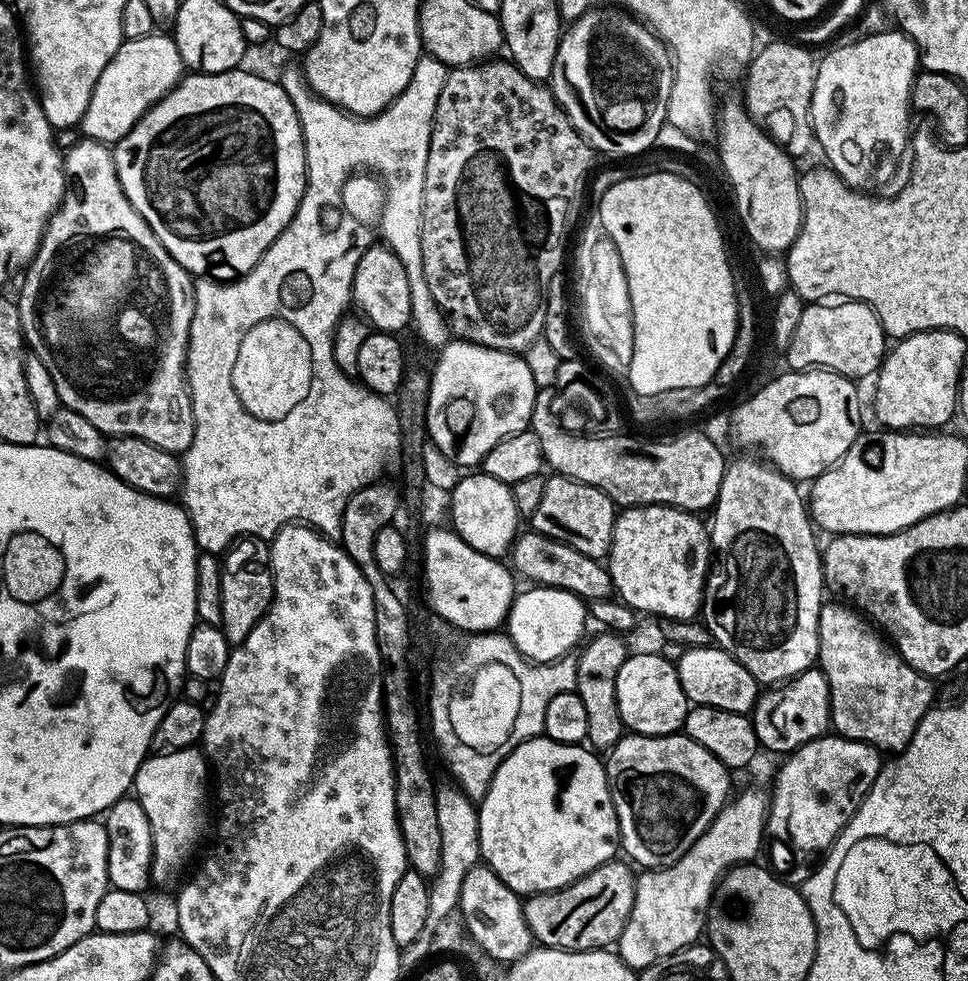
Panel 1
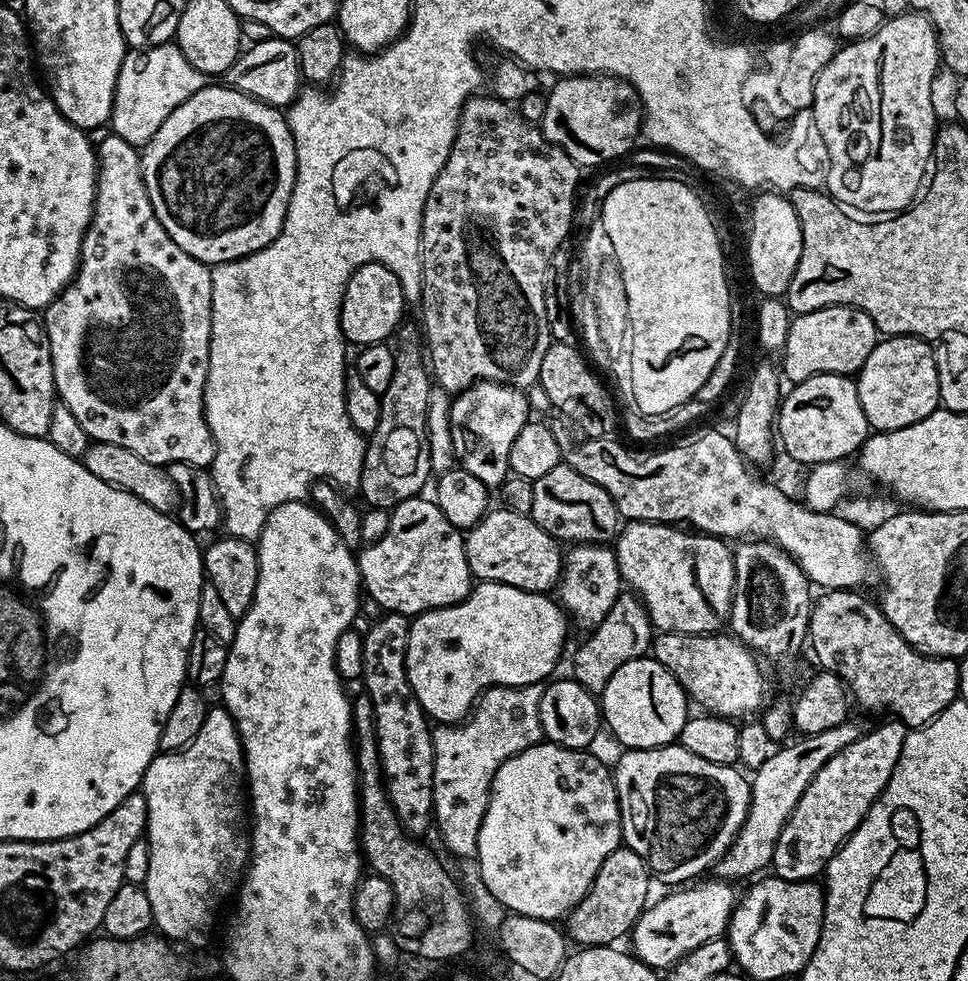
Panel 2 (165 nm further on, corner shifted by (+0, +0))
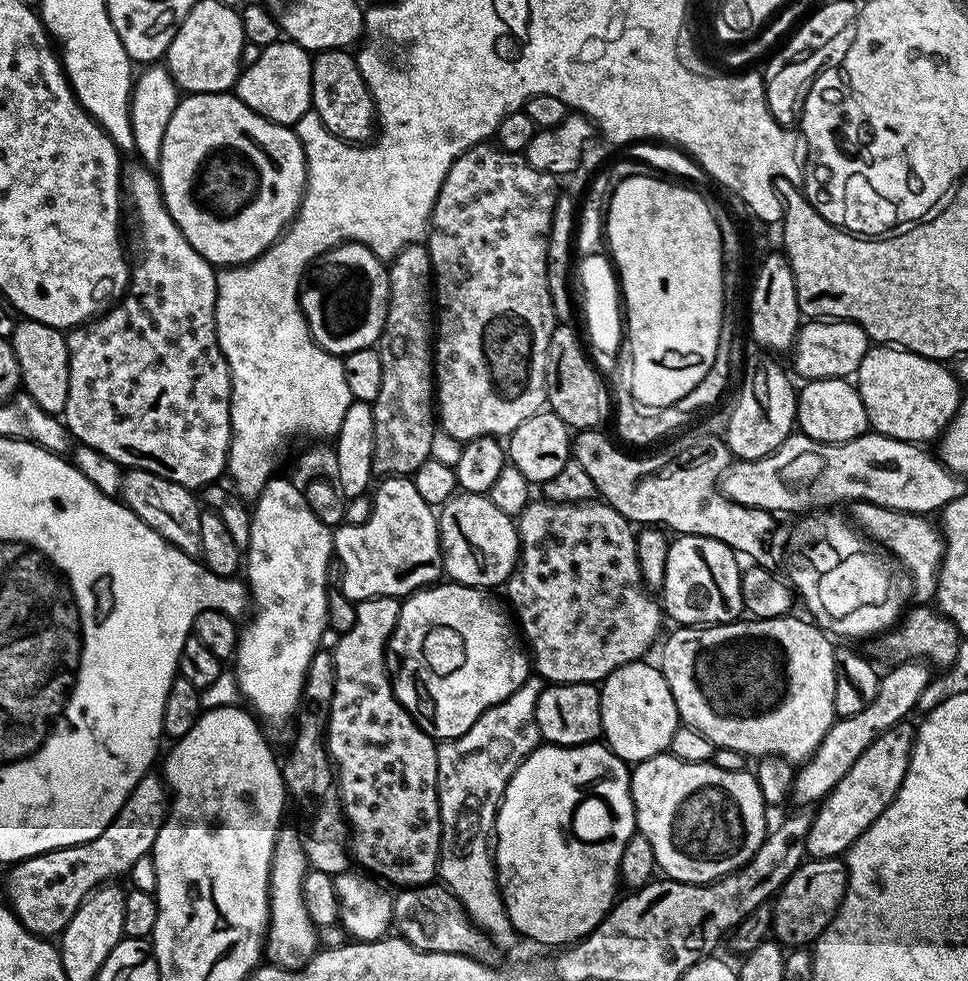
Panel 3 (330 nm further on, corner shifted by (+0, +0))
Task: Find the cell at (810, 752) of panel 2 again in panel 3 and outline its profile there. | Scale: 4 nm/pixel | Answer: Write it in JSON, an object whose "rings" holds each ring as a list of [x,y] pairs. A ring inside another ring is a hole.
{"rings":[[[900,662],[880,677],[878,695],[858,714],[841,716],[830,726],[826,738],[818,746],[812,759],[803,761],[796,773],[796,781],[792,786],[791,803],[796,806],[812,806],[824,799],[842,778],[846,778],[846,770],[862,758],[862,750],[870,746],[886,730],[895,728],[897,724],[907,721],[908,715],[916,712],[916,703],[930,681],[930,668],[924,662]],[[929,672],[929,674],[928,674]],[[813,803],[813,804],[812,804]],[[812,804],[812,805],[808,805]]]}

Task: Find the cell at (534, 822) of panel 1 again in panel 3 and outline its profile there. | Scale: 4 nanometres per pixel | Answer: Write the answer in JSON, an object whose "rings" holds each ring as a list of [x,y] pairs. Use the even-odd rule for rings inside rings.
{"rings":[[[593,742],[591,744],[580,744],[576,748],[561,748],[559,744],[545,743],[543,746],[538,746],[529,754],[526,759],[518,766],[518,770],[510,778],[510,782],[506,786],[504,791],[504,797],[500,799],[500,808],[496,811],[496,827],[494,829],[494,863],[496,865],[496,881],[500,883],[500,896],[504,900],[504,905],[508,911],[508,917],[512,923],[512,927],[516,929],[517,933],[521,937],[529,936],[532,940],[537,940],[540,944],[560,944],[556,946],[568,946],[577,940],[584,939],[592,931],[597,928],[600,923],[607,916],[613,904],[618,899],[618,893],[616,893],[616,884],[621,883],[620,879],[620,863],[622,862],[622,850],[626,850],[626,842],[630,842],[630,838],[636,832],[636,811],[634,810],[634,802],[632,801],[632,774],[629,765],[625,761],[619,760],[616,755],[613,754],[612,749],[605,746],[600,742]]]}

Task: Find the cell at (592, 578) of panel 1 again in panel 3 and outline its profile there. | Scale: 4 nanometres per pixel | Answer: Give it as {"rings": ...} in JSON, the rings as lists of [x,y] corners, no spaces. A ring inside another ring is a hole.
{"rings":[[[461,491],[439,509],[438,523],[444,576],[451,583],[481,590],[507,585],[520,562],[520,530],[513,517],[502,514],[487,494]]]}

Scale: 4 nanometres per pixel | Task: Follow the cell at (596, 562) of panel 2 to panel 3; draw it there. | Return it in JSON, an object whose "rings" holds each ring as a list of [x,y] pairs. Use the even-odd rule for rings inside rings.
{"rings":[[[536,498],[518,518],[518,527],[520,562],[506,585],[507,603],[518,628],[520,623],[535,675],[548,684],[596,684],[622,666],[643,661],[666,616],[638,570],[636,532],[629,520],[603,502],[556,504]]]}

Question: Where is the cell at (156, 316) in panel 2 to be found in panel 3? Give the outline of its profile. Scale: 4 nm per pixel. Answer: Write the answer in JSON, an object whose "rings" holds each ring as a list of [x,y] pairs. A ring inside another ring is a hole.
{"rings":[[[143,162],[127,165],[122,176],[122,192],[126,204],[132,207],[132,216],[136,219],[136,252],[140,261],[133,263],[128,277],[128,291],[117,304],[112,305],[102,316],[97,316],[86,324],[79,325],[67,333],[68,365],[70,366],[70,390],[66,394],[66,406],[62,413],[64,424],[69,433],[79,443],[90,446],[106,458],[120,465],[121,469],[137,468],[150,470],[150,474],[158,474],[170,482],[178,482],[178,486],[189,490],[203,490],[210,484],[217,483],[225,475],[228,466],[228,447],[232,444],[232,375],[228,369],[226,358],[218,346],[216,337],[216,273],[217,269],[209,264],[202,254],[190,246],[190,242],[182,234],[180,227],[168,212],[164,204],[164,196],[160,193],[160,182],[157,173]]]}

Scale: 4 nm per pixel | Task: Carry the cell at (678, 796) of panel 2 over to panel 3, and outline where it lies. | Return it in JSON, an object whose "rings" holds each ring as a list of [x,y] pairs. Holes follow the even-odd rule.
{"rings":[[[661,754],[654,758],[646,758],[640,761],[639,764],[631,769],[631,774],[632,801],[636,811],[636,832],[650,841],[650,847],[654,850],[656,867],[667,879],[677,880],[683,884],[711,884],[713,880],[720,880],[724,876],[729,876],[731,872],[737,872],[742,865],[750,862],[750,858],[754,858],[758,846],[762,846],[765,835],[769,831],[770,823],[768,824],[767,818],[764,817],[766,805],[762,798],[762,790],[751,771],[731,772],[730,770],[722,770],[711,762],[691,764],[690,762],[682,762],[677,756]]]}

